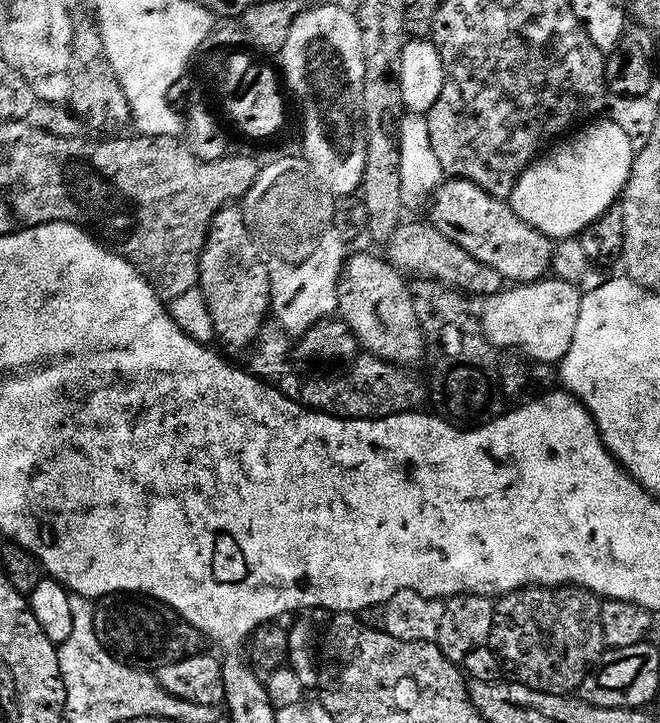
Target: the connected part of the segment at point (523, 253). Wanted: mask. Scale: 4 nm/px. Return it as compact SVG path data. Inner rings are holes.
M455 178L444 182L431 197L431 227L452 240L477 264L497 271L512 286L537 284L553 271L557 245L546 234L531 228L514 214L511 203L494 198L469 180Z

